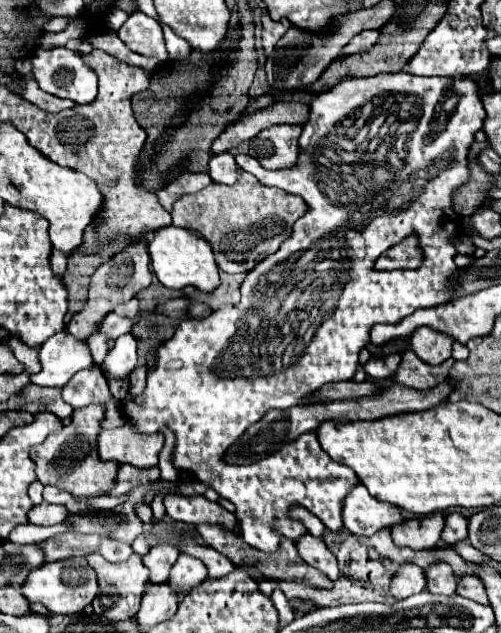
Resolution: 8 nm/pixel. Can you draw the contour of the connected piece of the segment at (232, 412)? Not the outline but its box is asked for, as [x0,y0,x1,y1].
[122,71,484,553]

